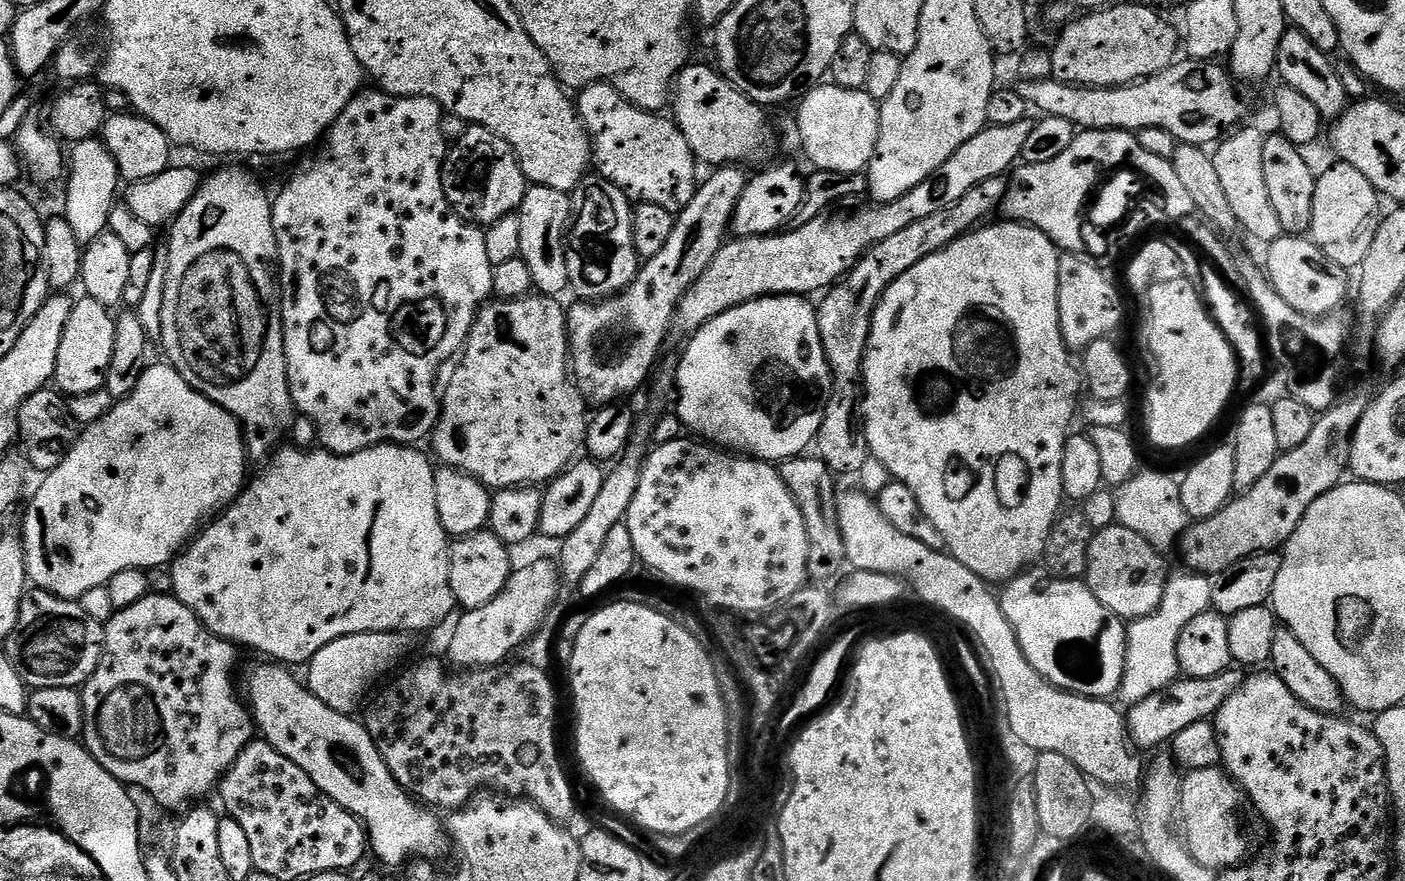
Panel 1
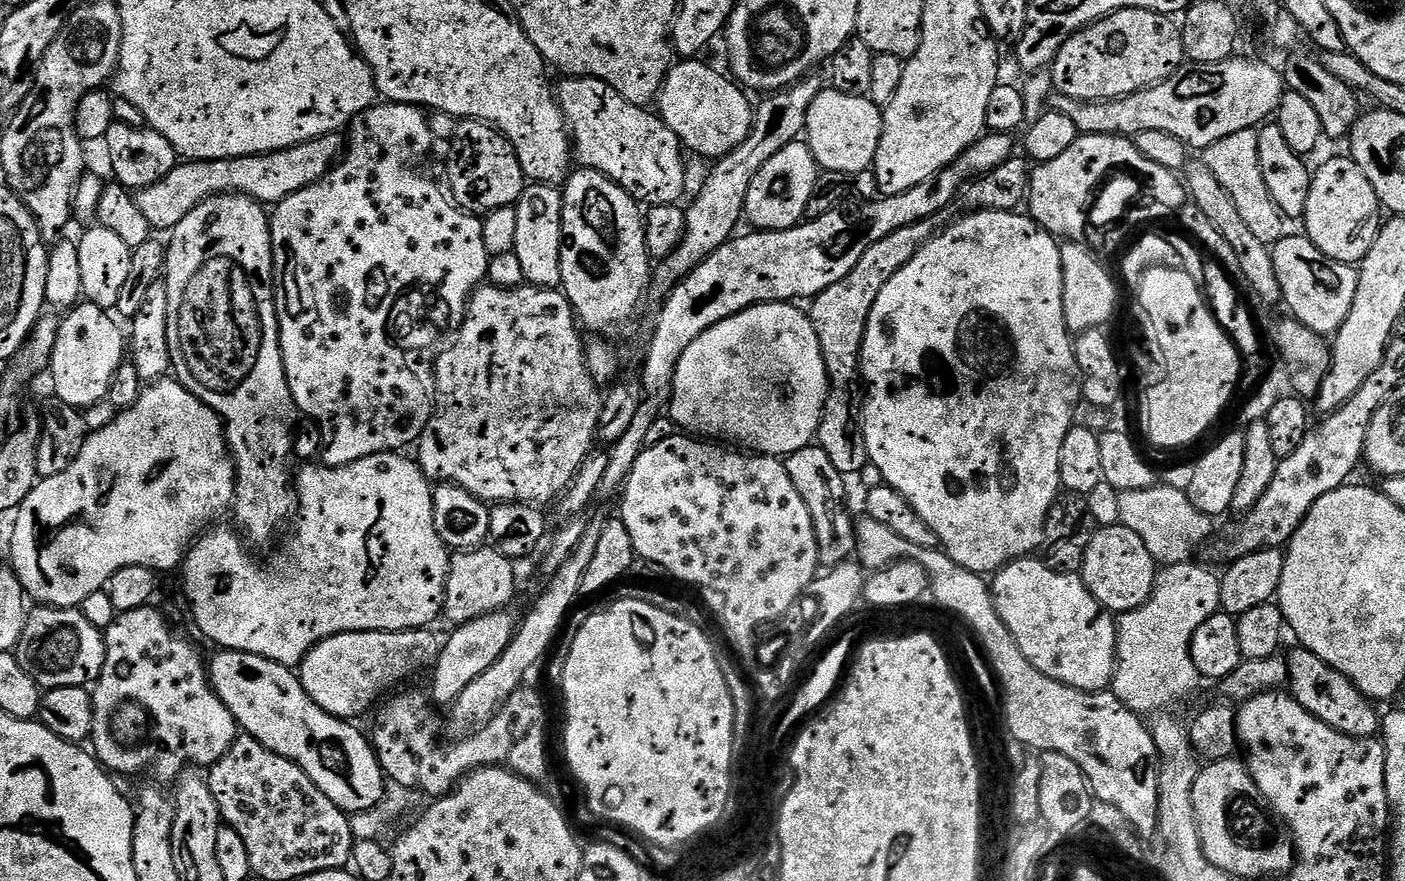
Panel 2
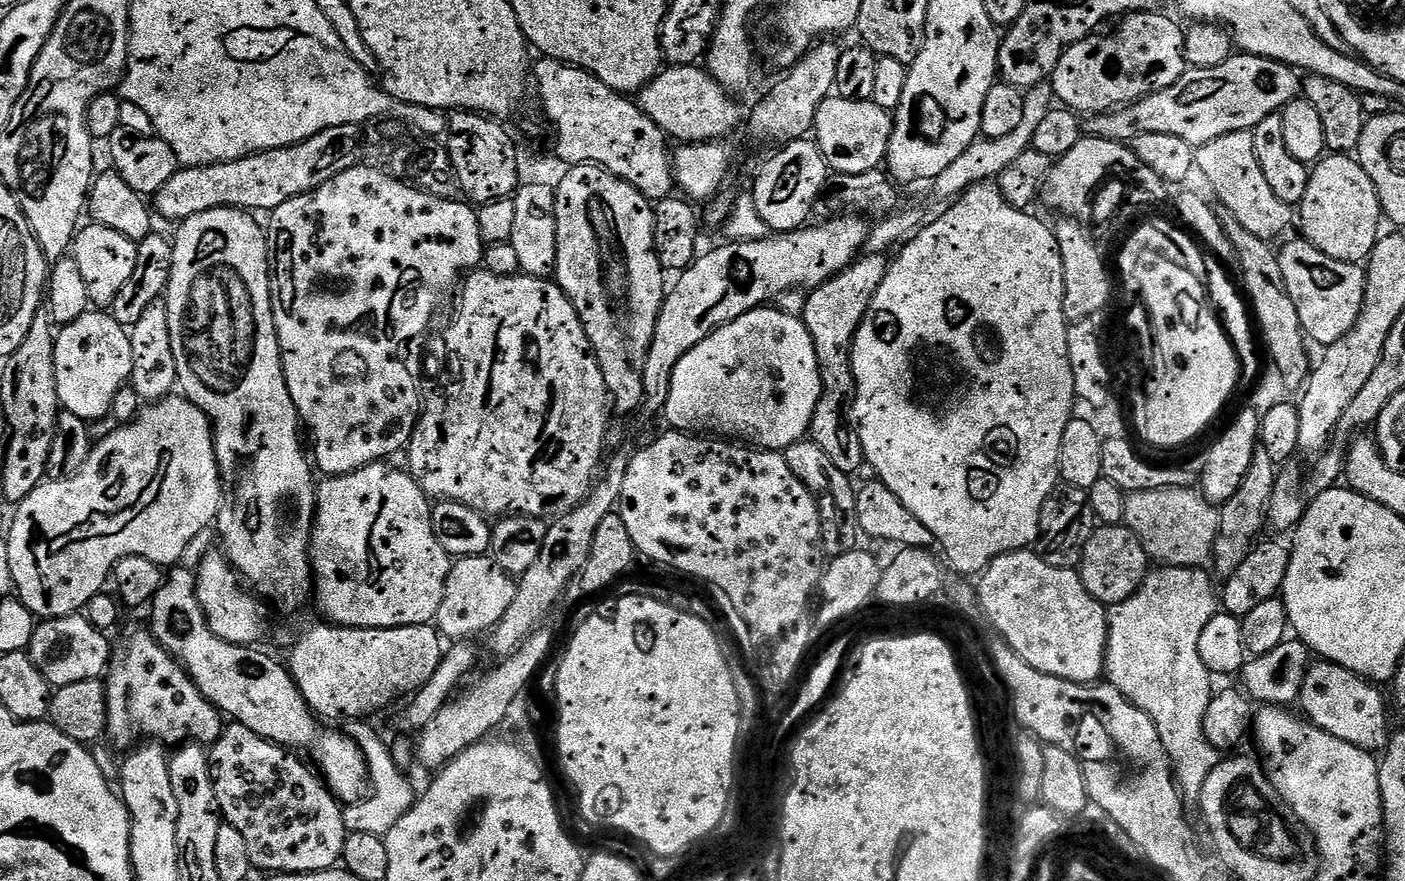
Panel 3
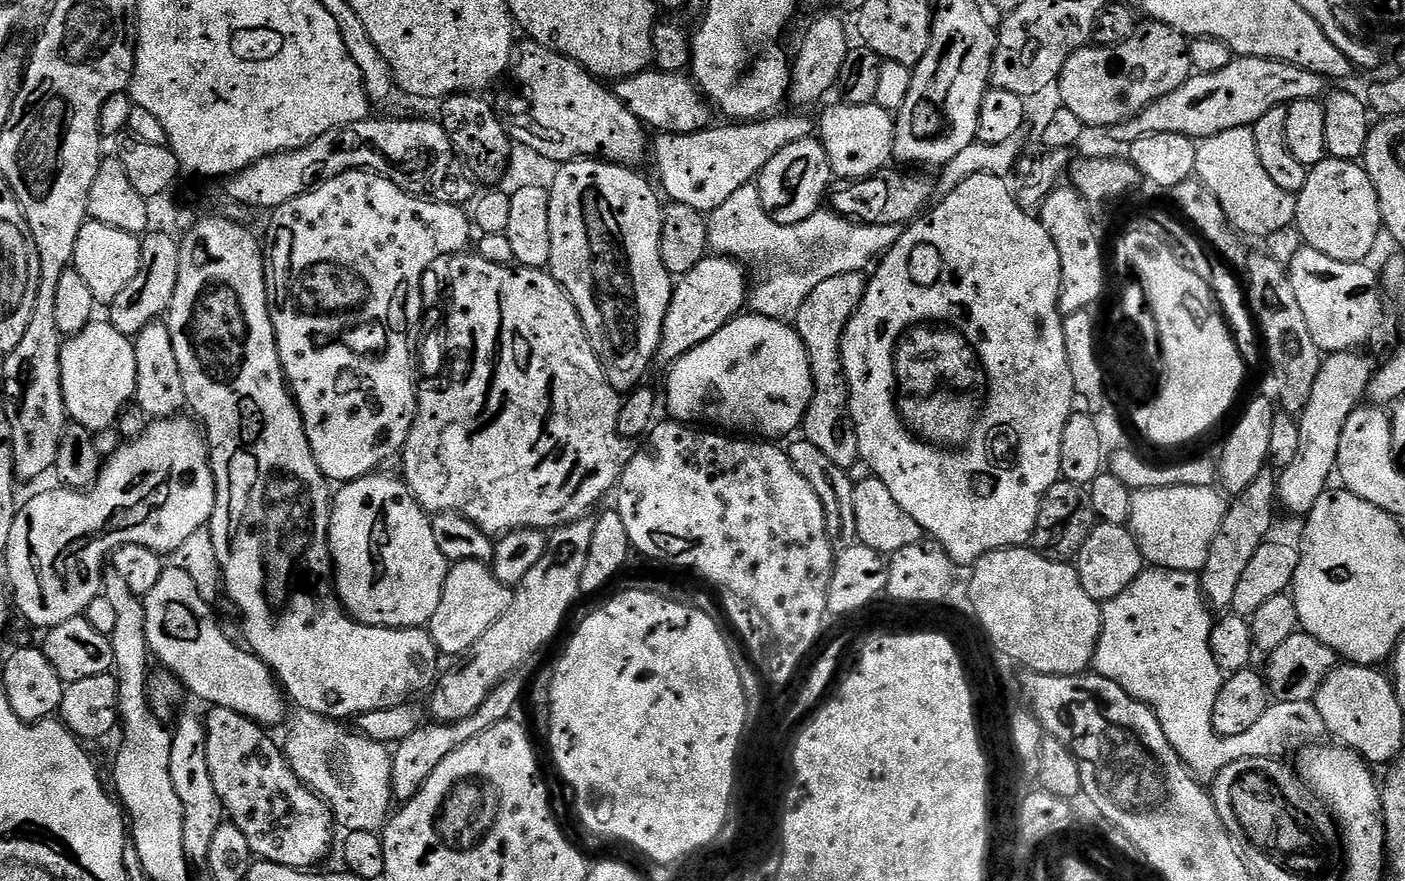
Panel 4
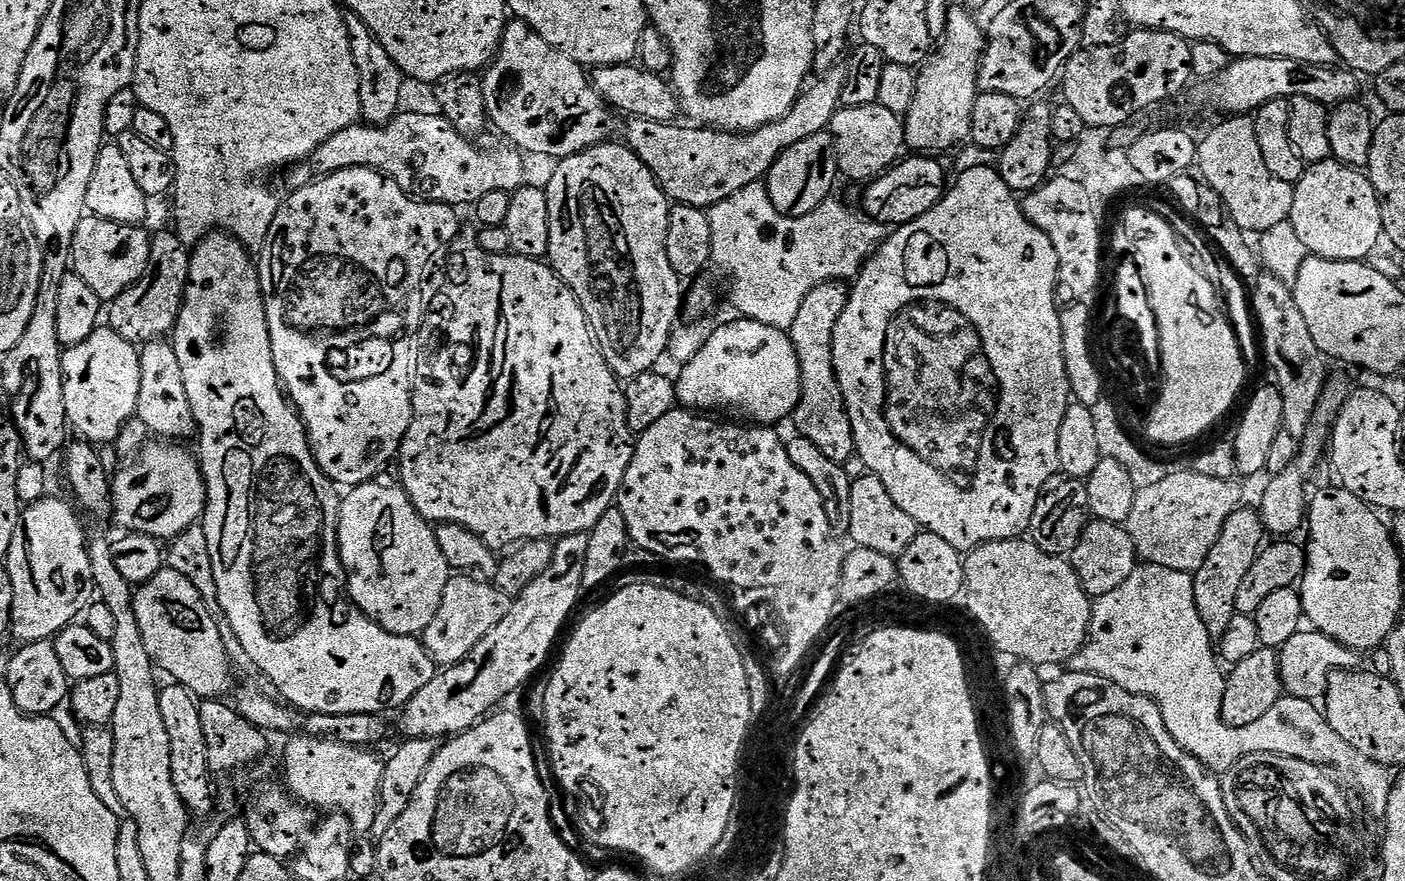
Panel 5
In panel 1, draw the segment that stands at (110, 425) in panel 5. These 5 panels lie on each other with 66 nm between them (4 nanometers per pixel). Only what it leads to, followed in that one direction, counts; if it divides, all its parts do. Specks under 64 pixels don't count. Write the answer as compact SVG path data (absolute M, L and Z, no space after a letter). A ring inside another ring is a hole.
M85 295L77 299L70 310L70 322L62 330L62 346L58 346L58 366L55 387L65 397L71 398L103 389L108 379L110 358L114 358L114 334L116 321L113 313L102 302Z

